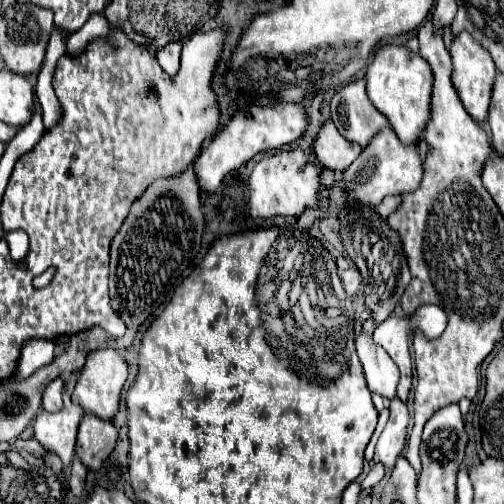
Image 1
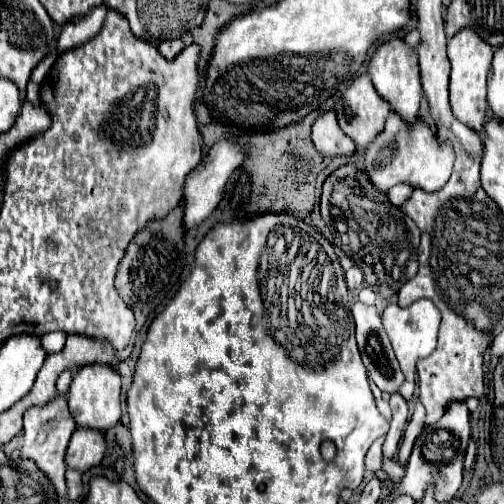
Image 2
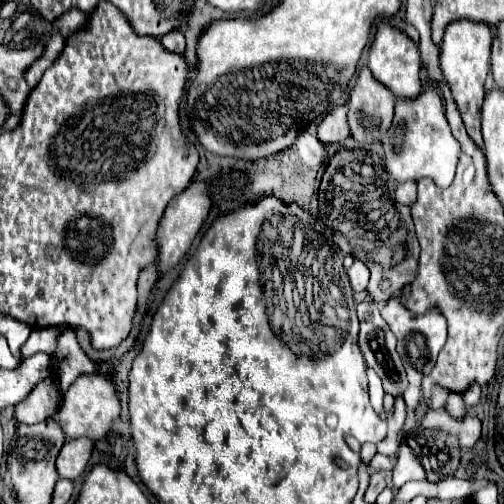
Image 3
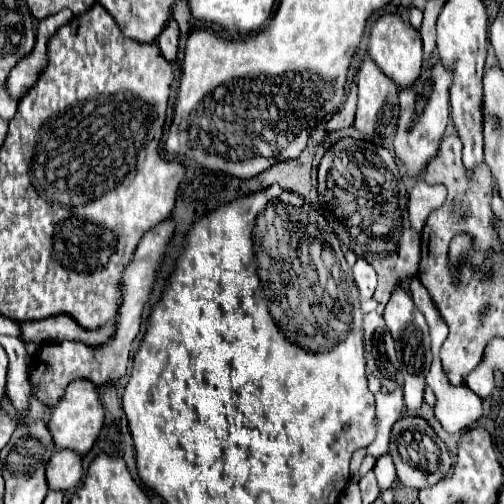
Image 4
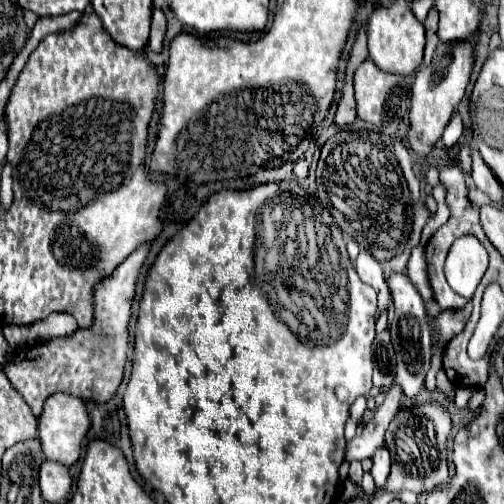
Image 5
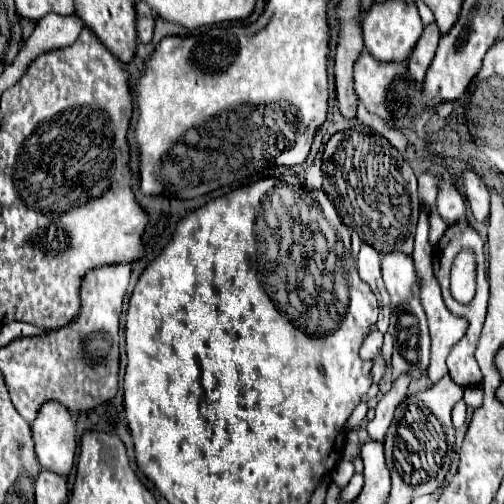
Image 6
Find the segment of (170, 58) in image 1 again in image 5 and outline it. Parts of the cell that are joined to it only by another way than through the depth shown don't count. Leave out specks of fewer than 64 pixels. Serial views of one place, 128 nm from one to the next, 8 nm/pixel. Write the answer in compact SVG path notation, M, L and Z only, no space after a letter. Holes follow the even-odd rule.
M154 8L154 12L152 12L150 38L148 38L148 48L150 48L152 52L160 52L160 50L162 50L164 32L166 32L166 18L164 18L164 12L162 12L160 8Z

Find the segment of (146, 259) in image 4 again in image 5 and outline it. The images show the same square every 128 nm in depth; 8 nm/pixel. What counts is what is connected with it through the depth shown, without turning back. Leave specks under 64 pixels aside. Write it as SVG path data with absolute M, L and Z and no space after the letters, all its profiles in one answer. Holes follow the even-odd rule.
M146 244L134 250L110 276L96 286L92 296L96 306L92 326L76 330L72 336L46 340L32 348L16 350L8 364L4 364L4 374L8 376L12 388L20 392L34 416L40 416L44 400L56 392L72 394L84 402L108 402L116 394L126 366L130 302L134 296L138 270L146 260L148 250L150 246Z

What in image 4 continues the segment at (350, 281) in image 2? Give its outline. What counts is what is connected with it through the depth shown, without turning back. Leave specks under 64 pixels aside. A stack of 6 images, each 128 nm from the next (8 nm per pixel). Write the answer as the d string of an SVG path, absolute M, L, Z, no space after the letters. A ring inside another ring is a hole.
M360 256L352 268L352 276L354 276L356 286L360 288L360 294L366 294L370 298L378 286L378 274L374 266Z

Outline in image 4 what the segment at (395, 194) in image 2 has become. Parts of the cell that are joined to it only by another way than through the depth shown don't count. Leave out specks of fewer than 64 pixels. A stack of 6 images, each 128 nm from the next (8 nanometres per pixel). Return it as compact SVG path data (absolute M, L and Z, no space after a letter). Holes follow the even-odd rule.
M416 182L414 188L410 190L408 194L408 212L410 212L410 222L412 222L412 228L414 232L420 236L424 226L426 226L426 220L428 216L442 208L444 202L446 202L446 196L448 196L448 190L446 186L428 186L426 182Z

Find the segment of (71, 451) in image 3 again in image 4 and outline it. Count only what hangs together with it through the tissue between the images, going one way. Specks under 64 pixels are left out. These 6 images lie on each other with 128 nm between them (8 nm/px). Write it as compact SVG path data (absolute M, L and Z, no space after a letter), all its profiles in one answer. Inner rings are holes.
M60 450L56 452L46 466L46 480L50 490L66 492L76 488L82 478L82 458L76 452Z

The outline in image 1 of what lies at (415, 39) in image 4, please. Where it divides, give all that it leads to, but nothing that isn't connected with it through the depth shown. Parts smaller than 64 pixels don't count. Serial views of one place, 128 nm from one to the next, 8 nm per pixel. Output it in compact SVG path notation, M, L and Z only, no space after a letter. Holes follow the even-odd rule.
M384 44L376 52L376 56L374 56L374 60L366 72L366 80L376 84L376 86L366 86L372 104L380 112L384 112L390 126L394 128L394 132L398 134L398 138L404 144L418 142L418 138L420 138L420 134L422 134L422 130L430 118L428 102L430 102L430 88L432 86L420 86L424 80L422 74L426 68L428 66L420 54L414 54L406 46Z

